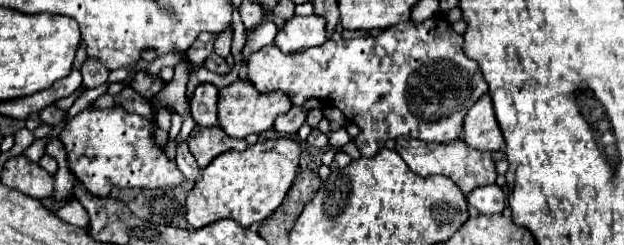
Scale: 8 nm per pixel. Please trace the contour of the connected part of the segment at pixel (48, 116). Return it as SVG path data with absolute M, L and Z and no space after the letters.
M51 104L44 108L39 116L44 123L56 126L62 121L65 113L65 111L59 109L54 104Z

